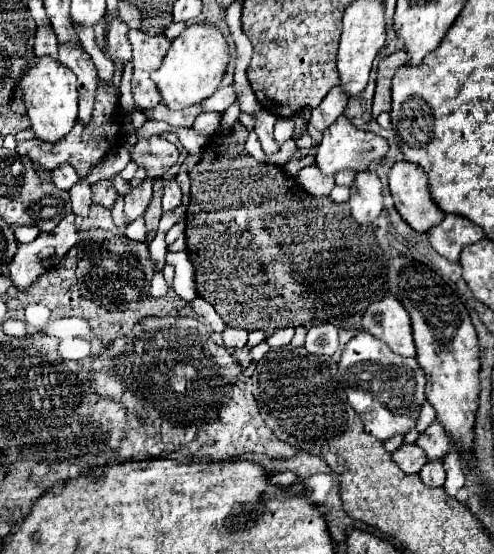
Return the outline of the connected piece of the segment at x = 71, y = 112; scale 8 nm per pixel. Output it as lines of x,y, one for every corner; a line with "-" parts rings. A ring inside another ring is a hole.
32,59
24,77
20,79
24,105
28,111
30,127
38,139
56,143
60,141
76,123
78,117
78,89
76,89
76,75
64,67
56,59

